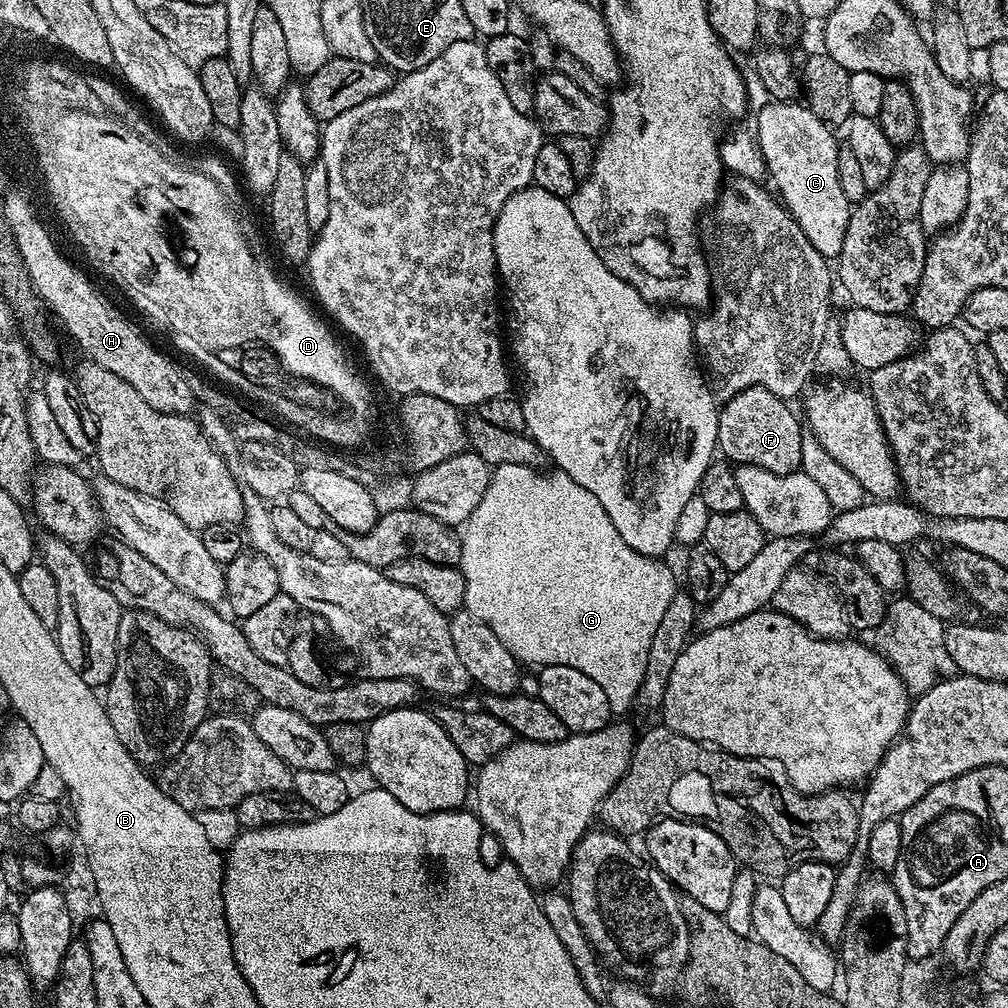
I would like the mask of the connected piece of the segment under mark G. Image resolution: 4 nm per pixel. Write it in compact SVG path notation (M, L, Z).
M497 464L492 468L492 477L488 480L486 490L460 532L462 554L458 567L466 582L464 608L474 614L474 618L486 622L486 626L490 626L490 630L498 634L502 646L506 646L506 650L510 650L517 661L525 665L538 664L537 666L561 664L580 670L587 677L594 678L598 686L602 686L602 694L606 694L606 702L613 713L624 712L632 703L637 703L640 684L647 672L650 642L654 642L654 630L658 630L658 622L662 622L666 606L670 606L670 598L674 598L678 591L676 576L663 564L663 559L644 556L628 545L622 534L614 528L614 522L610 520L610 514L606 512L602 502L598 502L598 498L594 498L590 490L582 490L582 486L574 482L574 478L562 471L539 472L540 470L530 464Z

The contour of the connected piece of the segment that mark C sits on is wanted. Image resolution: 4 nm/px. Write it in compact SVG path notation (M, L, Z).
M768 102L756 116L754 135L764 155L767 173L776 182L779 197L790 215L796 219L800 229L806 234L810 246L825 258L839 257L842 242L846 238L846 226L850 222L853 205L843 192L843 182L839 174L839 147L831 127L799 102Z

